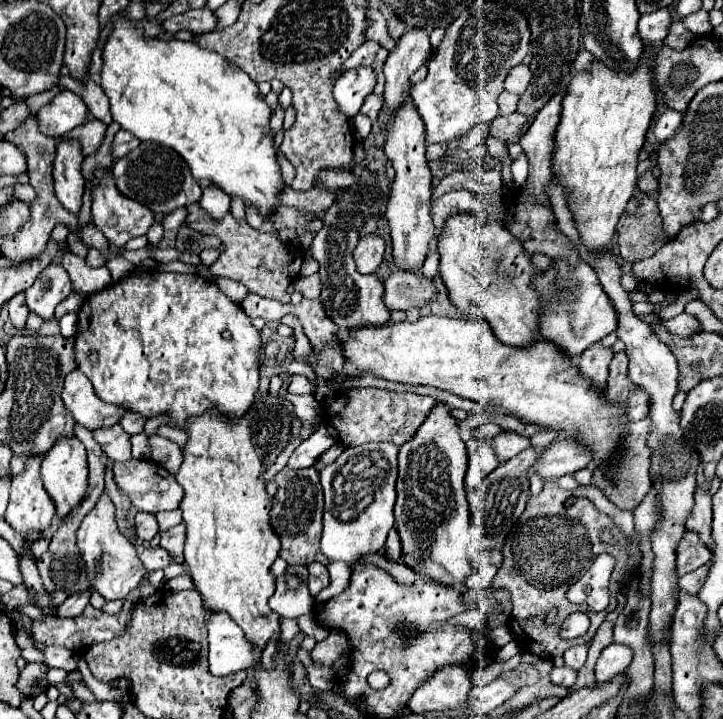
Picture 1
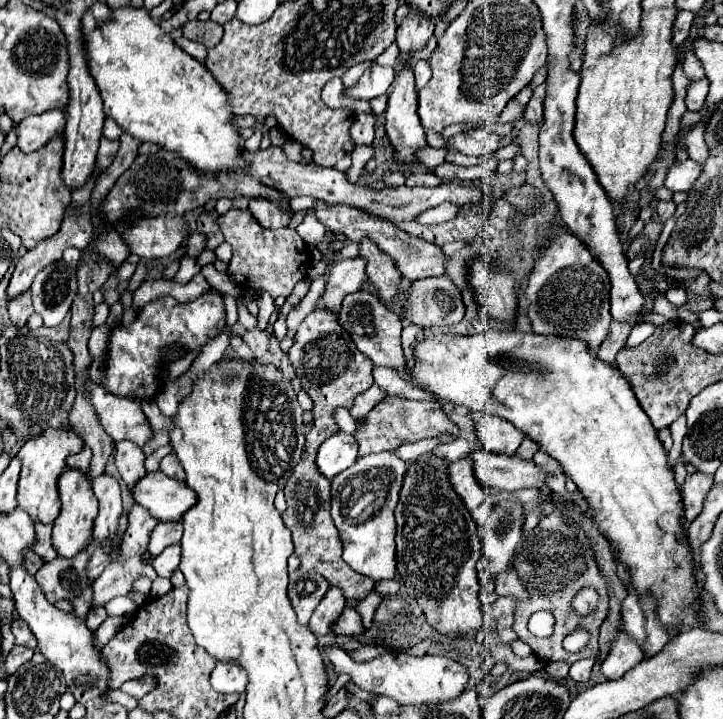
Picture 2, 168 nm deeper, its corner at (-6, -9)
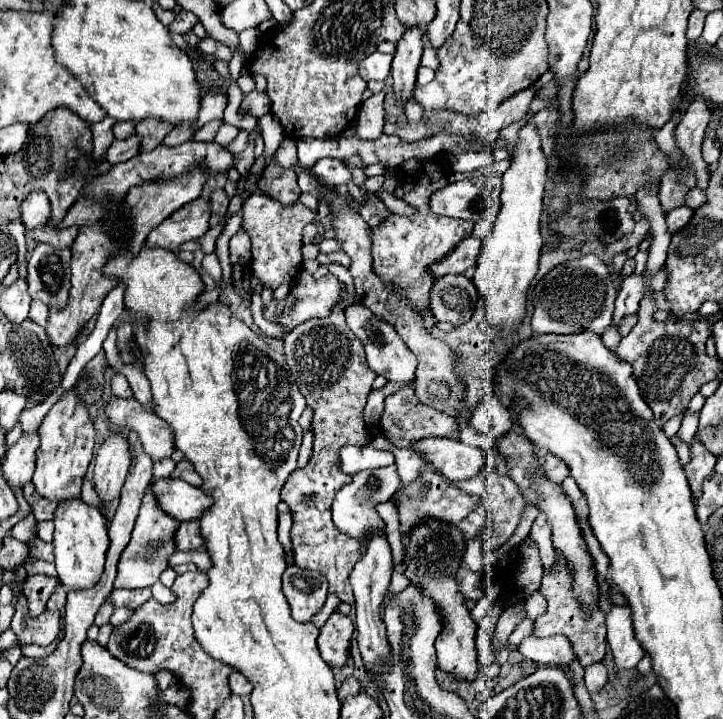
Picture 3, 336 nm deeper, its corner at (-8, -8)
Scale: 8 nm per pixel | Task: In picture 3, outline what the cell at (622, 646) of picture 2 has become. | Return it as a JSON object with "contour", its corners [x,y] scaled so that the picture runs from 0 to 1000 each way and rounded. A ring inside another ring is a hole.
{"contour":[[[849,841],[844,853],[838,853],[838,872],[841,872],[841,897],[846,903],[852,928],[877,930],[882,919],[891,914],[891,903],[877,880],[871,844]]]}

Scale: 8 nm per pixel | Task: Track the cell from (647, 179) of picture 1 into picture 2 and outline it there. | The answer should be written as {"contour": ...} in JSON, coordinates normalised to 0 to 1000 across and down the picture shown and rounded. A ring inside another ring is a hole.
{"contour":[[[910,281],[910,287],[907,287],[907,298],[910,298],[913,309],[921,309],[927,300],[932,300],[932,295],[935,295],[932,281]]]}

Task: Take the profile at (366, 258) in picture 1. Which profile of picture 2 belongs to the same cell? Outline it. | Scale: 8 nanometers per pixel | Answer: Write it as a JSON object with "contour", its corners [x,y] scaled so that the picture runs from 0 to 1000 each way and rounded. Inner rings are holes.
{"contour":[[[501,359],[473,362],[456,373],[451,401],[440,417],[440,426],[467,437],[476,412],[495,406],[501,398],[503,398],[503,362]]]}

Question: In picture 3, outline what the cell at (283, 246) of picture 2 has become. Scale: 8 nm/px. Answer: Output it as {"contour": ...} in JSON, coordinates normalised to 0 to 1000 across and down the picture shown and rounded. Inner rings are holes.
{"contour":[[[351,268],[335,285],[335,318],[346,327],[349,360],[346,374],[371,402],[385,402],[390,394],[404,394],[418,369],[418,318],[437,305],[437,296],[415,280],[404,288],[385,285],[385,280]]]}

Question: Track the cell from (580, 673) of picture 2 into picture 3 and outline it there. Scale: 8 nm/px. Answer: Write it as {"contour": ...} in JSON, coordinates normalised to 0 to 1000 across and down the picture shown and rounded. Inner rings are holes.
{"contour":[[[822,922],[822,925],[813,925],[808,928],[808,950],[811,950],[811,958],[813,961],[827,961],[835,955],[835,950],[841,947],[841,939],[838,939],[838,928],[835,922]]]}

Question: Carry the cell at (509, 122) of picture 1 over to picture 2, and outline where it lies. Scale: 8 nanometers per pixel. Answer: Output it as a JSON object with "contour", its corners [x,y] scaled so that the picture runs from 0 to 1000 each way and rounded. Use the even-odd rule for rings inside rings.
{"contour":[[[658,178],[658,181],[647,181],[620,192],[614,206],[617,209],[628,206],[645,217],[678,217],[694,206],[694,197],[689,186],[678,186],[669,178]]]}

